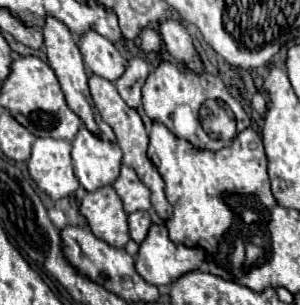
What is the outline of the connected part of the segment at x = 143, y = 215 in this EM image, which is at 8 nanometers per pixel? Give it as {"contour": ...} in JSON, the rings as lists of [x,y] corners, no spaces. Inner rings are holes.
{"contour":[[[132,212],[128,216],[128,230],[130,230],[130,238],[140,244],[146,238],[146,232],[150,228],[152,220],[148,216],[148,212]]]}

